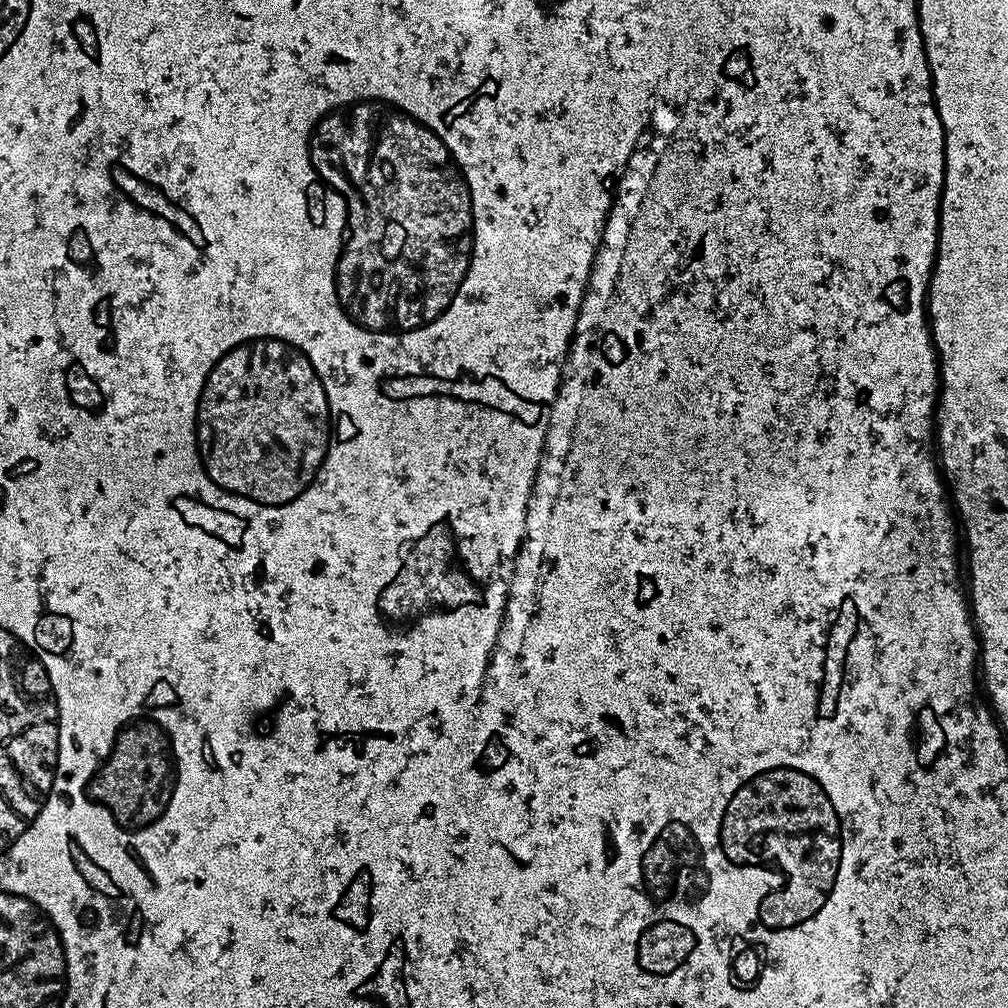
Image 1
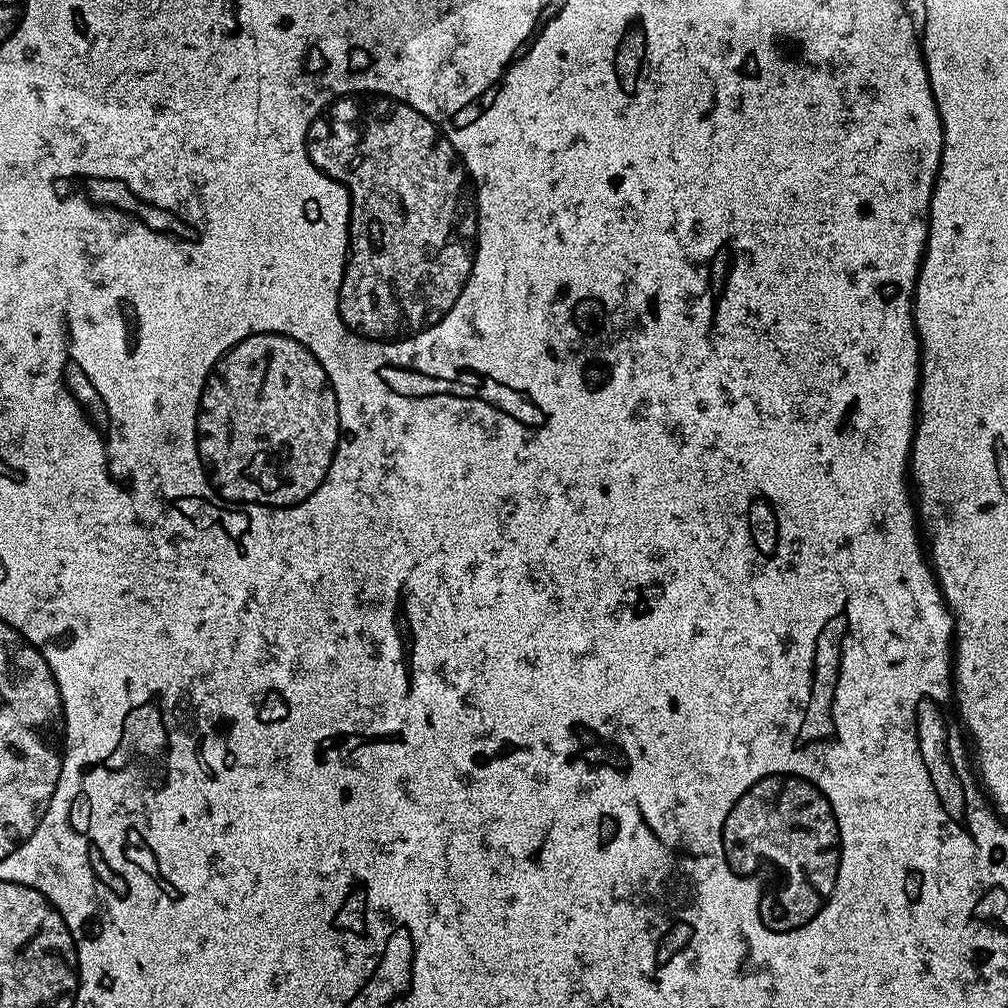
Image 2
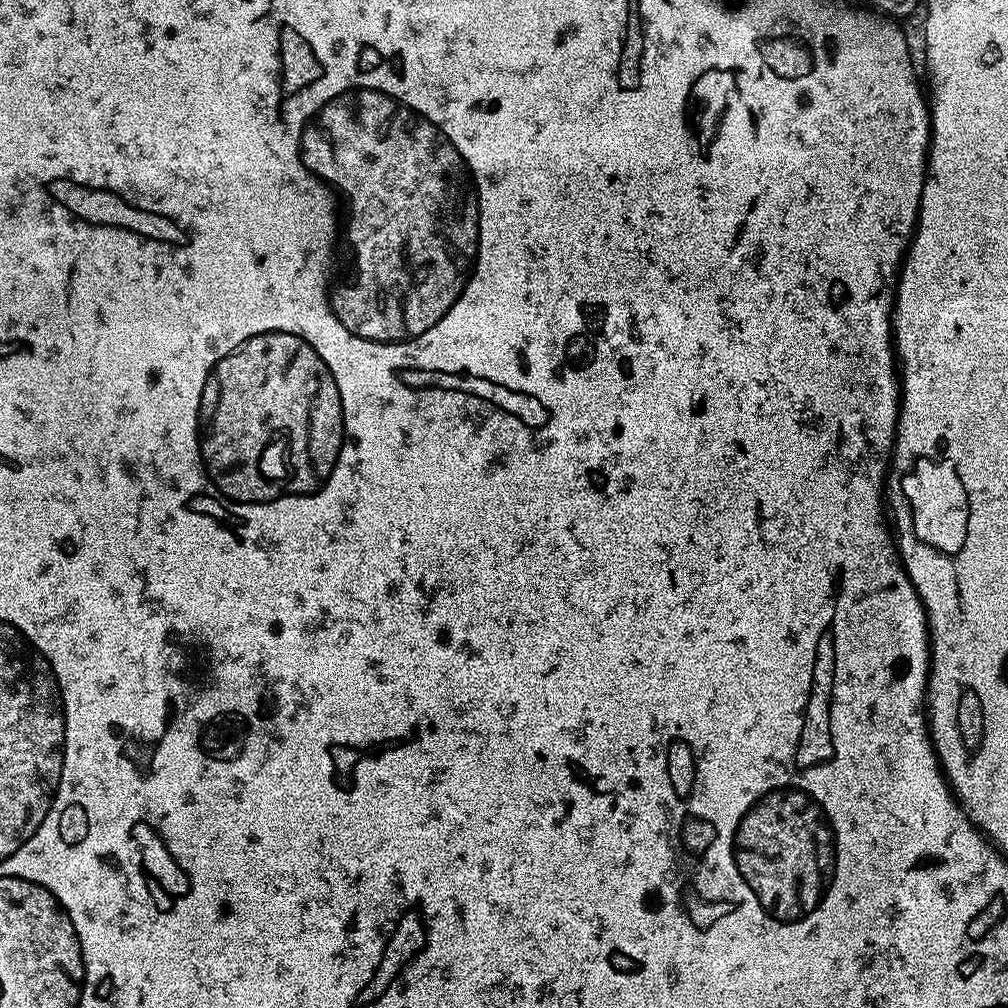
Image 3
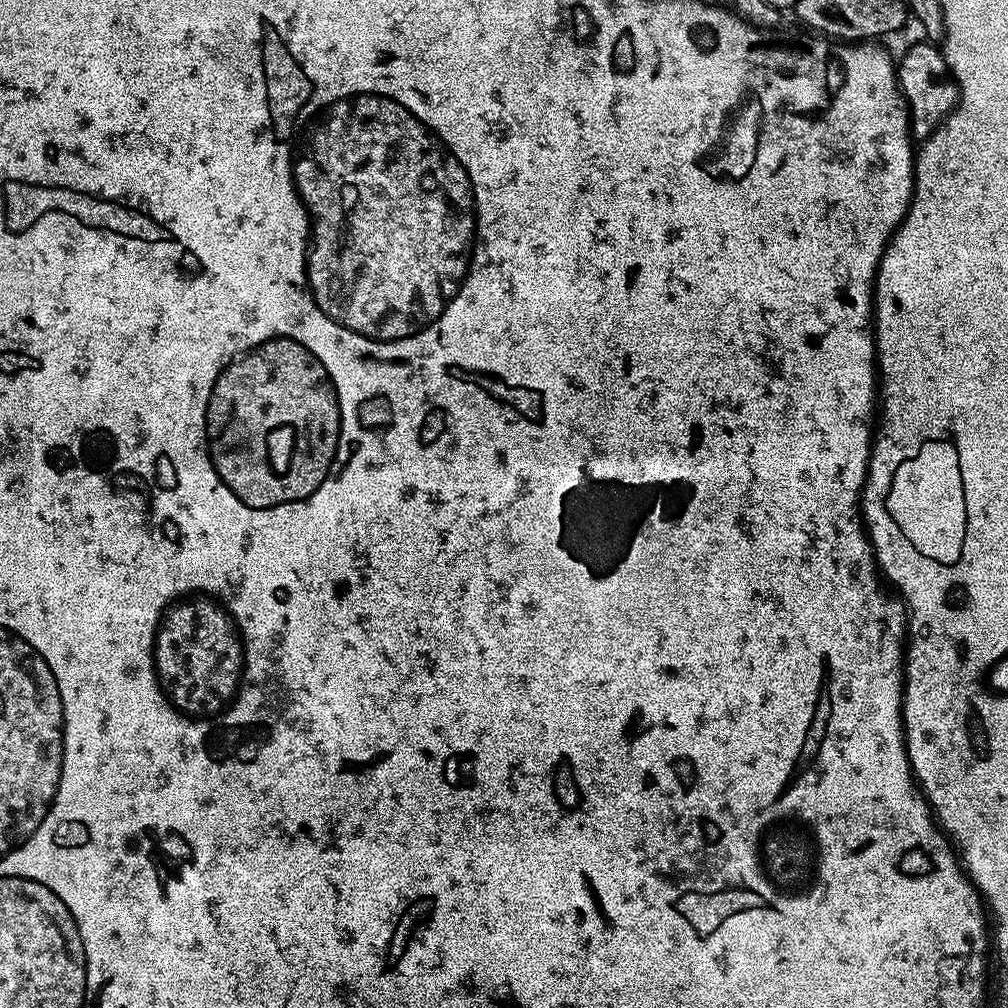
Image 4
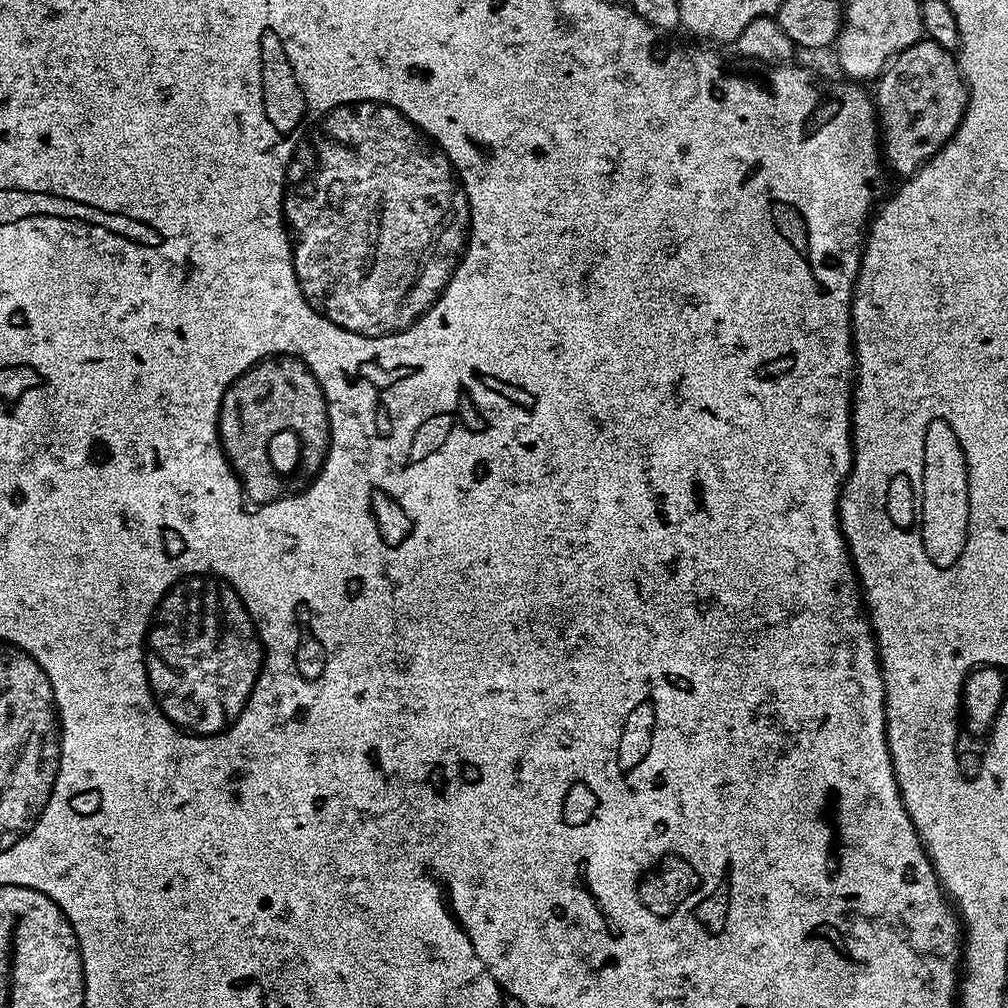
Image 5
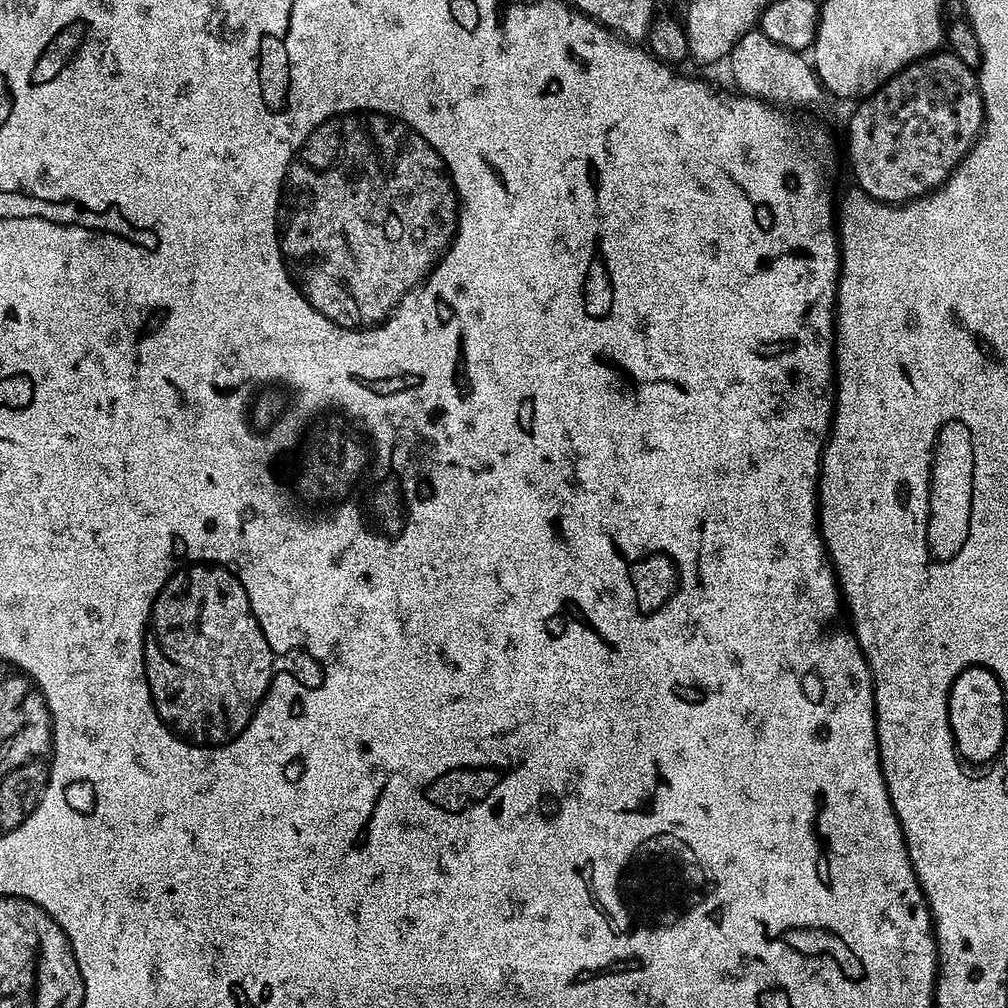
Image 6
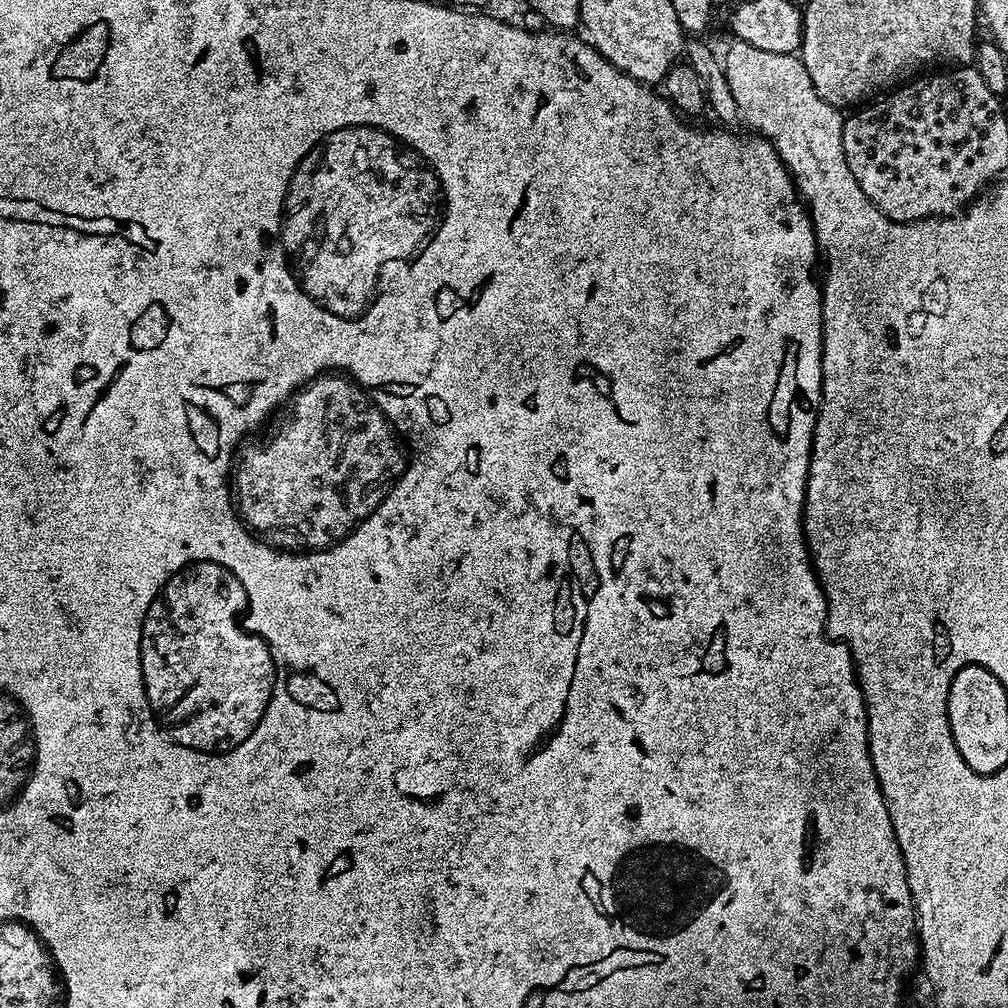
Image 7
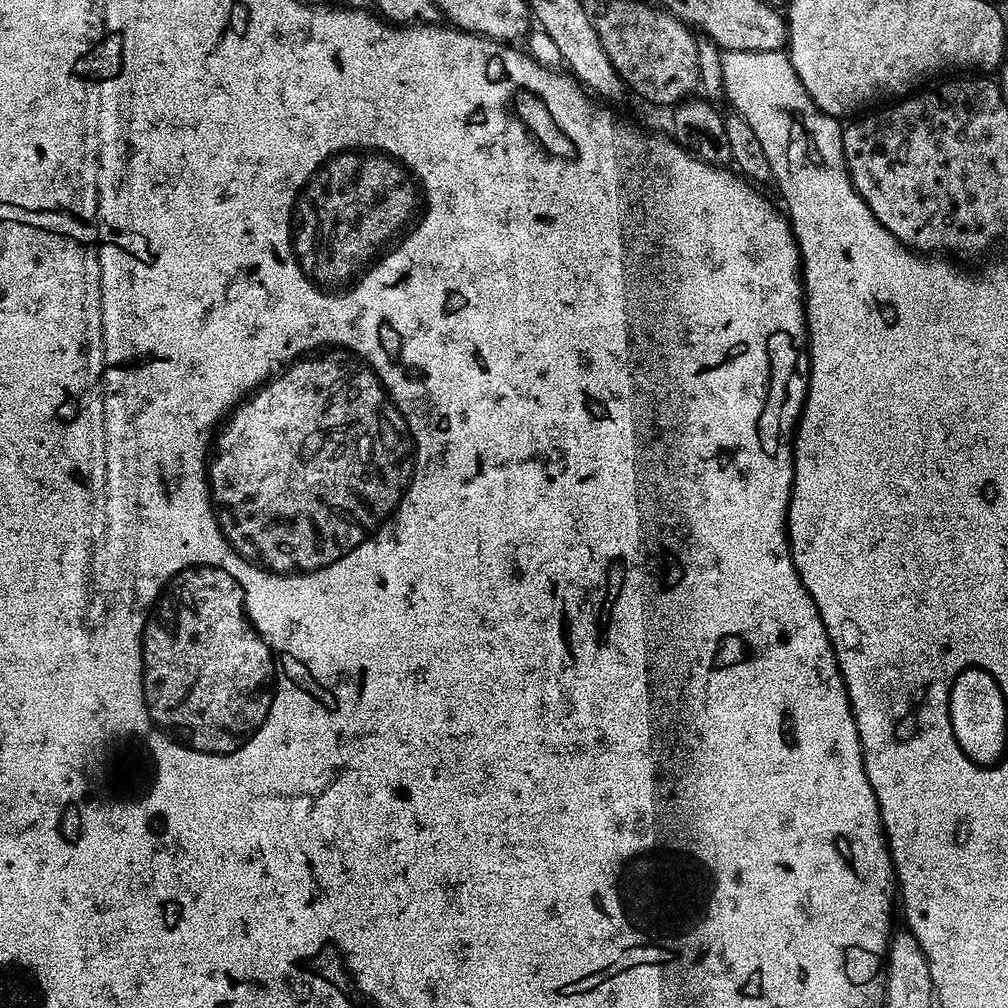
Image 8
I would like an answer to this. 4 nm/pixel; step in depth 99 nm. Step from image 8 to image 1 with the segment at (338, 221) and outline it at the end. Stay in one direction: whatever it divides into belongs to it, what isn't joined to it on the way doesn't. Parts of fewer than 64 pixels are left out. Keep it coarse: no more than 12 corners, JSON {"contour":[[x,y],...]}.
{"contour":[[379,102],[312,131],[348,203],[336,292],[412,320],[424,248],[472,224],[447,146]]}

